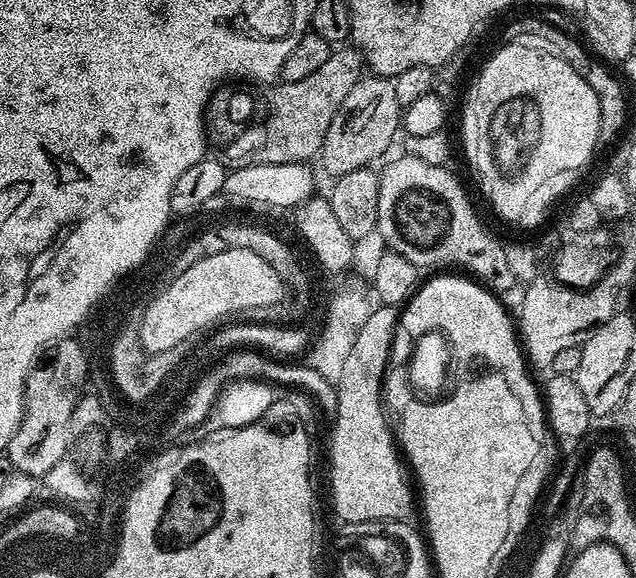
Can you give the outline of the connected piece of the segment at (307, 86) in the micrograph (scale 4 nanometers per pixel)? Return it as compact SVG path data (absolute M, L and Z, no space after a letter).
M343 44L332 49L331 58L317 68L317 72L305 76L305 80L296 82L280 81L270 87L271 95L267 98L267 131L263 134L262 161L269 164L293 164L294 162L310 163L318 155L323 146L325 132L329 132L329 124L333 124L333 116L337 116L337 108L341 108L345 96L353 92L353 88L365 74L365 59L362 50L351 44Z

